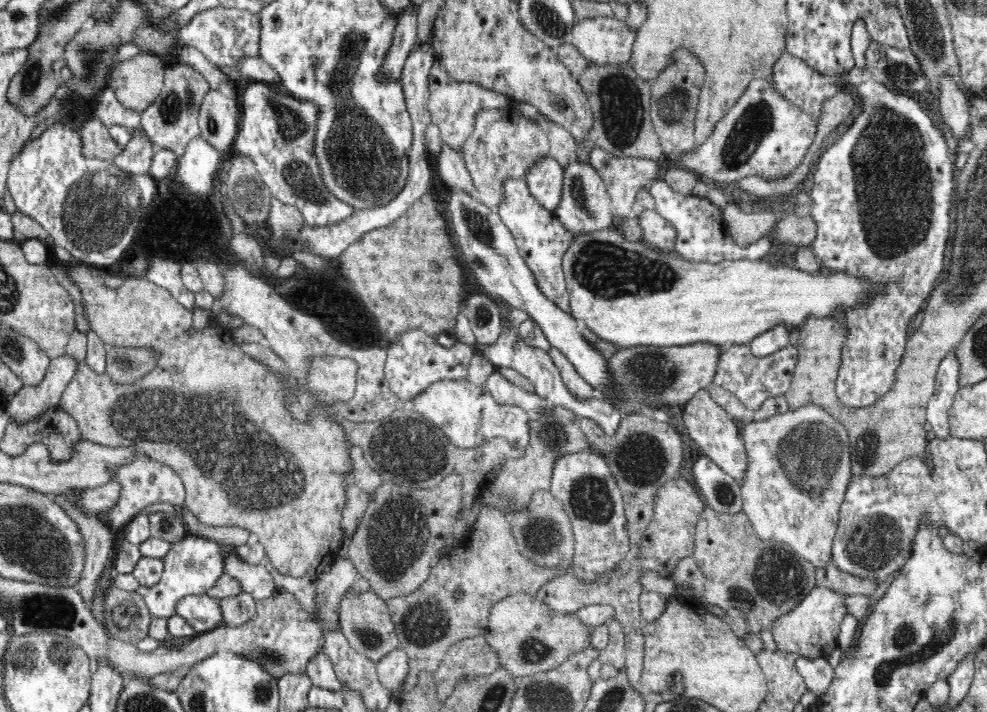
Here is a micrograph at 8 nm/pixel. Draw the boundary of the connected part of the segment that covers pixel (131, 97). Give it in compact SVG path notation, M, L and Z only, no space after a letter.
M144 51L114 64L107 76L106 86L115 92L124 108L141 114L158 98L167 69L162 59Z

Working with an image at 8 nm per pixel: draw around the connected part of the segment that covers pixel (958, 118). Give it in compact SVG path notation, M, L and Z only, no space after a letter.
M949 74L940 76L936 98L938 98L940 114L946 126L952 130L952 138L958 141L966 140L968 126L970 126L968 100Z

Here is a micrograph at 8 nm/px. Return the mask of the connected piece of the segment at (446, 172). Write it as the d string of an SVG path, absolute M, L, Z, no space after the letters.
M443 144L437 156L439 175L448 188L457 188L470 197L476 198L476 189L472 177L466 168L462 153L451 146Z

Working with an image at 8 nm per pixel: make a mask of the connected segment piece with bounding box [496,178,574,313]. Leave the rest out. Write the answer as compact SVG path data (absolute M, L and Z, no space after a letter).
M506 178L502 185L504 185L502 193L505 194L505 200L500 207L496 207L496 212L504 220L504 224L512 230L518 251L520 251L524 263L530 267L530 271L536 277L536 283L538 283L542 295L546 295L564 312L570 313L569 294L562 259L574 236L562 225L553 212L542 207L532 197L524 178Z

